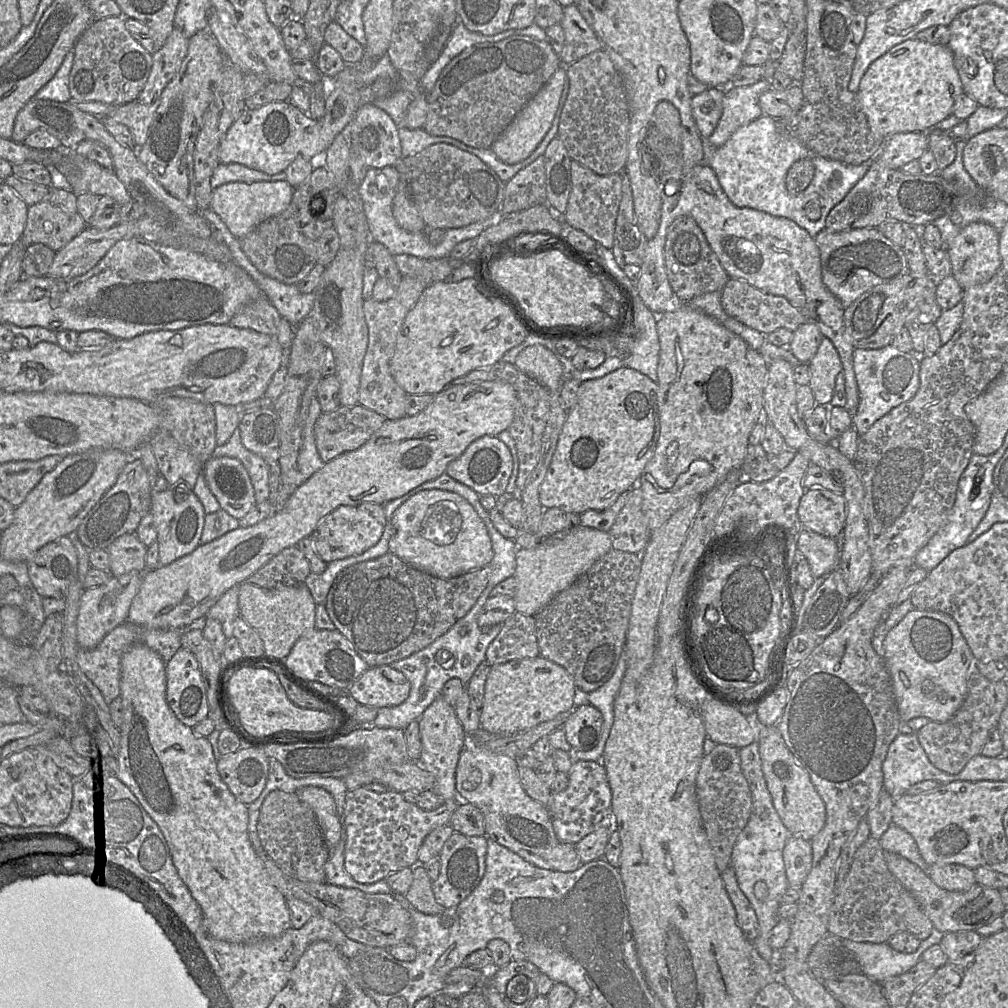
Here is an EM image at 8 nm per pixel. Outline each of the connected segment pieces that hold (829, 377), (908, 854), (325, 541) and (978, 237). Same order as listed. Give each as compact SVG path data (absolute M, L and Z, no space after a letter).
M823 337L817 352L807 364L810 373L808 386L817 405L825 405L832 399L837 374L843 371L841 359L831 340Z
M891 824L879 841L884 851L899 854L927 870L929 865L923 860L914 838L906 830Z
M363 503L358 506L340 506L326 515L310 535L319 557L329 563L362 554L380 540L386 525L383 505Z
M973 222L945 246L952 265L952 274L963 289L988 282L1002 268L999 252L999 231L989 224Z

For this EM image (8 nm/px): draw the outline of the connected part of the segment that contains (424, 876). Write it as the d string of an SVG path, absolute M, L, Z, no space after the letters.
M418 863L413 870L412 885L405 893L405 898L411 906L427 915L440 914L445 909L436 902L432 890L432 883L424 866Z

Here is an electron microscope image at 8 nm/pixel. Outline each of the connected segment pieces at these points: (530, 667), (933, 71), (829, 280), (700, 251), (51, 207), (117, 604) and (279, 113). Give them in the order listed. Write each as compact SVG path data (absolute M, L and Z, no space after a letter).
M542 656L511 660L490 667L480 709L480 728L495 735L512 735L554 719L575 708L577 688L565 668Z
M909 39L871 63L860 81L856 96L874 136L887 139L897 133L934 129L952 114L957 98L963 93L949 47Z
M877 228L833 233L823 229L815 237L815 242L820 253L822 282L844 308L874 286L892 282L908 273L902 247L893 244Z
M687 215L678 216L667 228L664 262L673 293L682 302L690 301L701 294L721 291L730 278L709 246L701 228Z
M51 188L48 195L41 202L28 207L27 220L21 241L25 246L43 244L56 252L86 227L87 224L77 210L77 195L72 191Z
M131 571L118 577L112 577L106 583L82 592L76 618L77 643L80 648L95 648L109 632L126 621L132 600L140 587L143 573Z
M333 81L331 83L331 87L329 87L327 95L326 95L326 100L325 100L325 115L319 119L319 120L314 120L312 119L307 113L301 111L294 105L292 105L289 101L275 101L275 102L270 102L265 105L262 105L260 107L250 109L250 108L245 108L240 116L235 120L235 122L230 126L228 131L226 132L220 147L218 151L218 158L219 162L222 164L228 164L228 163L238 163L242 164L248 168L255 169L261 172L264 172L268 175L275 175L278 173L281 173L285 171L285 169L298 157L302 156L305 157L306 159L311 160L312 165L315 167L318 166L317 161L320 159L320 157L325 153L327 148L330 146L334 138L341 133L351 122L353 119L354 115L356 114L357 110L360 107L360 97L359 97L359 89L357 87L357 84L339 84L339 85L333 85Z

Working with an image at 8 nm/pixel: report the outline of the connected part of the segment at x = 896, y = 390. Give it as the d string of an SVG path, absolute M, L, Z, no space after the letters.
M888 345L880 349L855 349L853 369L859 392L857 411L852 415L852 426L862 435L893 408L910 400L919 388L920 355L902 352Z

